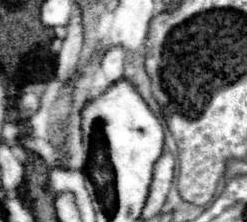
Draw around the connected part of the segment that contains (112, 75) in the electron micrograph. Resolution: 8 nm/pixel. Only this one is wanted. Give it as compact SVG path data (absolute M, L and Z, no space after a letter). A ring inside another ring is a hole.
M113 47L111 51L105 53L105 57L101 59L101 69L107 81L123 77L123 59L125 59L123 47Z

